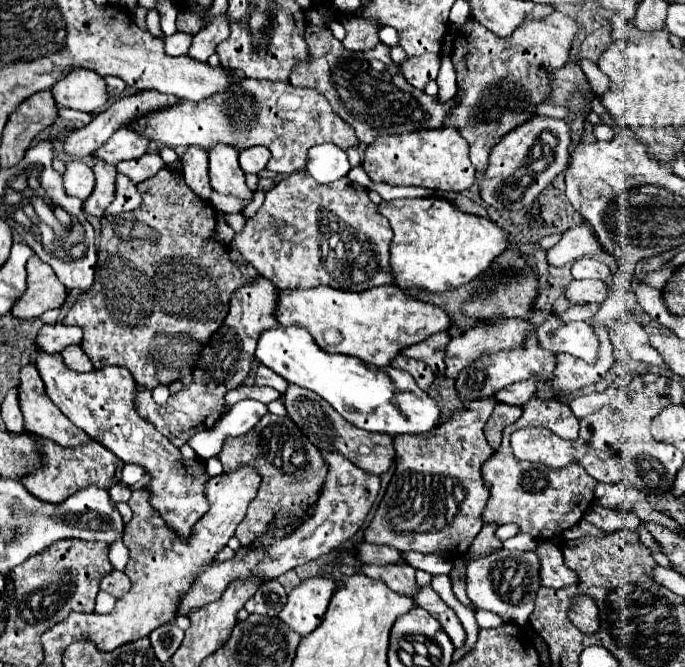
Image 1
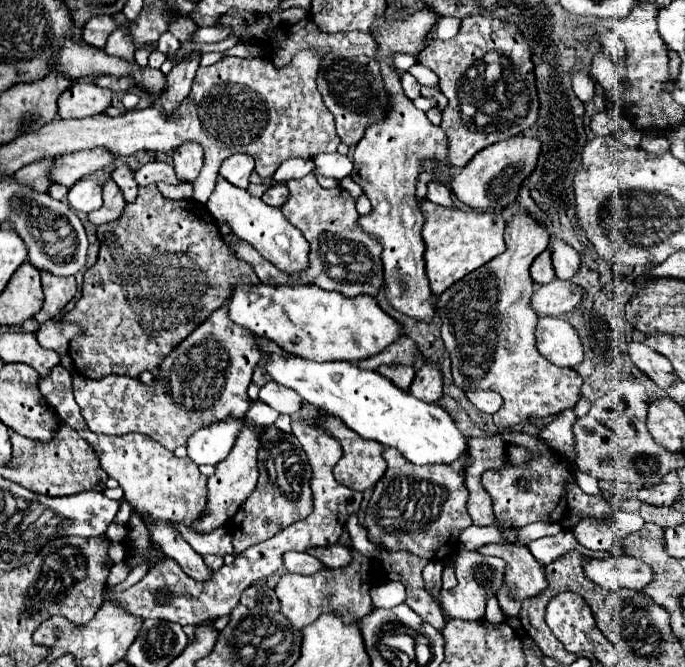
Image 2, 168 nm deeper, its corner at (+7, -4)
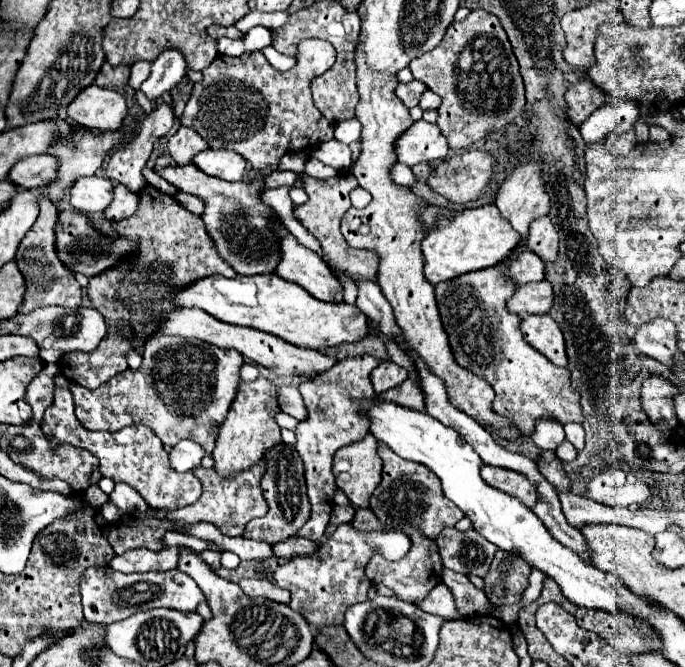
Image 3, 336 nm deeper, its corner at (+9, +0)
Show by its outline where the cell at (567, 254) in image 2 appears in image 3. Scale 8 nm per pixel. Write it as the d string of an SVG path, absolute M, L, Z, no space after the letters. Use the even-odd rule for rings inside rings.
M549 216L537 218L529 228L529 248L541 256L545 262L555 262L559 258L559 234L551 224Z

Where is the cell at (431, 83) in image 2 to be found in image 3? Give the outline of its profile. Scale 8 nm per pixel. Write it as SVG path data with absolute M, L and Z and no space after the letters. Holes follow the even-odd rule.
M425 90L425 94L421 96L421 102L419 102L419 106L423 108L423 110L427 110L427 108L437 108L441 104L441 98L433 92L433 90Z

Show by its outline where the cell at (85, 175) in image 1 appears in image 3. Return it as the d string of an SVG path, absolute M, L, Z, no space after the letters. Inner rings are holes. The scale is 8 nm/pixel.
M85 176L71 186L71 208L81 214L103 212L113 200L113 184L107 178Z

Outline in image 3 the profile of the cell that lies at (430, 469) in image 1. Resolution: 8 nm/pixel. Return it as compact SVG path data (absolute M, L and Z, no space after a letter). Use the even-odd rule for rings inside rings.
M379 446L379 456L383 460L383 478L371 496L371 510L379 522L389 530L401 530L405 524L419 528L427 538L435 540L443 528L455 526L465 514L445 498L441 490L441 480L427 466L397 458L387 446Z

